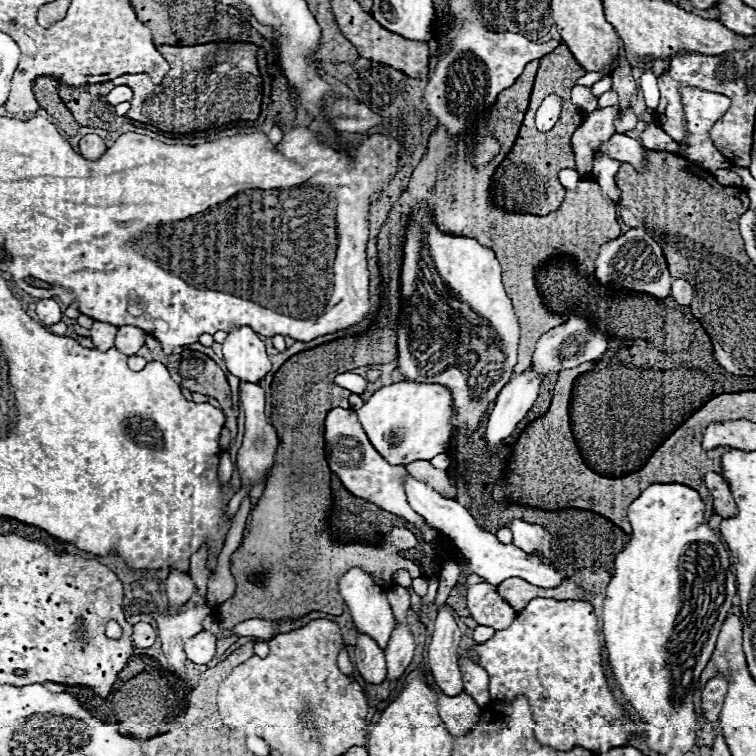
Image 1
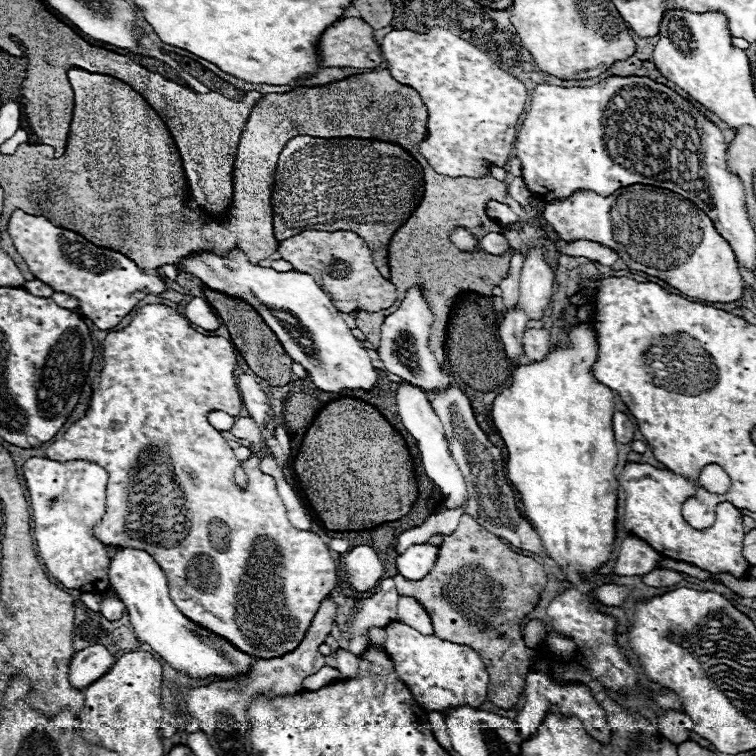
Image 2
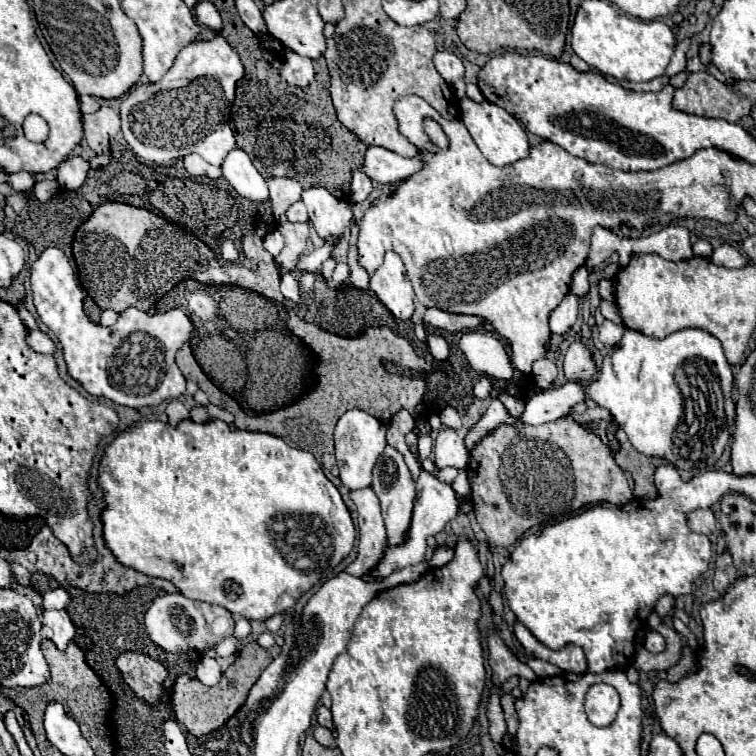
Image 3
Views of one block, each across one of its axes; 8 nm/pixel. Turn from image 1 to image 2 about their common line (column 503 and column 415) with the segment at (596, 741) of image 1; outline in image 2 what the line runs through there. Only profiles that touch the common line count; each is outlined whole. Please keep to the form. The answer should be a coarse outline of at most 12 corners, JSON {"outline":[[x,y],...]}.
{"outline":[[390,622],[386,652],[426,712],[486,700],[472,648]]}

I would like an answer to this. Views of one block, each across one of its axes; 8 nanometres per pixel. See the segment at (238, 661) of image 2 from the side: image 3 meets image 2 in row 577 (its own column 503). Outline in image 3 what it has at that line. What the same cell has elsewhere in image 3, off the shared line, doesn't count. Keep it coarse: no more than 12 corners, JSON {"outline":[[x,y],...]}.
{"outline":[[460,100],[460,120],[494,166],[528,154],[520,122],[504,108]]}

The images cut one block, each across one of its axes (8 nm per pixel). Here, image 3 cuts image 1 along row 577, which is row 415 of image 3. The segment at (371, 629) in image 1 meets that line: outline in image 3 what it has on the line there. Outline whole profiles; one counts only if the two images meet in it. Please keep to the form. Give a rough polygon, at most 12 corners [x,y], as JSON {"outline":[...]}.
{"outline":[[358,410],[336,424],[348,490],[368,488],[386,448],[386,424]]}

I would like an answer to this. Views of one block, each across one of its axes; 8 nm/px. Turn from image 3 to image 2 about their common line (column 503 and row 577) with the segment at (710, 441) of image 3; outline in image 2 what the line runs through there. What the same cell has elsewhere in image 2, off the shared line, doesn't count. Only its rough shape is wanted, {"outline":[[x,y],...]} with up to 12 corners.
{"outline":[[412,544],[396,558],[406,580],[422,580],[434,566],[438,548]]}

